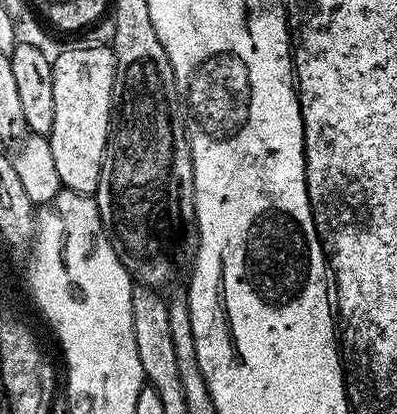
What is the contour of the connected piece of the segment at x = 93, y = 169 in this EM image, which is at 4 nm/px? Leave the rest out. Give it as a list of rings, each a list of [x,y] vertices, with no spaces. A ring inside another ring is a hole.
[[[70,47],[52,59],[52,129],[49,141],[63,188],[93,196],[100,181],[104,145],[110,132],[114,52],[106,47]]]

